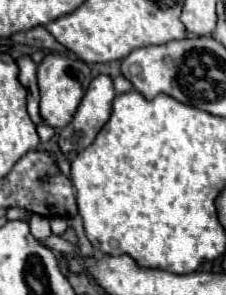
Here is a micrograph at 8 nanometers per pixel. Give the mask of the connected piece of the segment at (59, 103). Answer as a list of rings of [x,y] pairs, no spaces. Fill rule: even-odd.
[[[49,53],[37,68],[37,83],[40,93],[39,107],[43,123],[51,125],[51,127],[59,127],[59,129],[65,127],[73,119],[73,113],[75,113],[77,105],[81,103],[91,79],[93,79],[91,69],[81,59],[69,61],[67,57]]]

